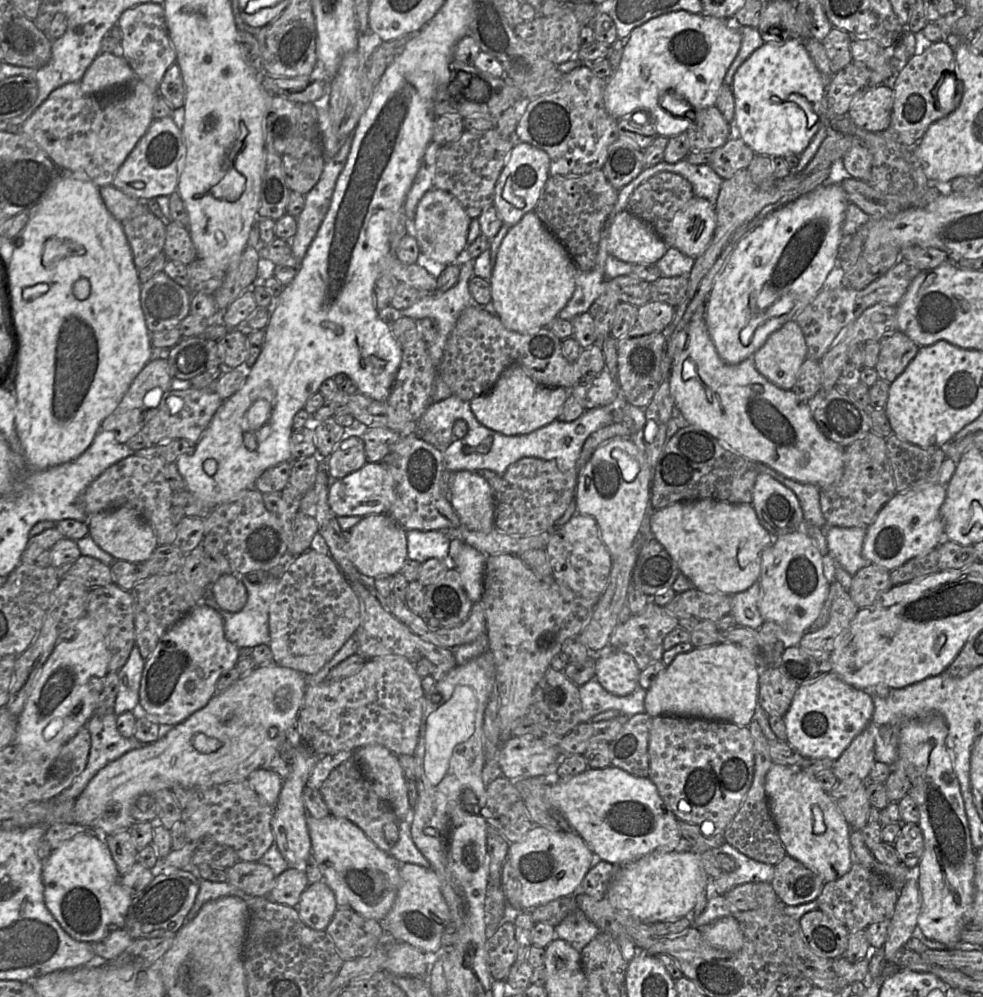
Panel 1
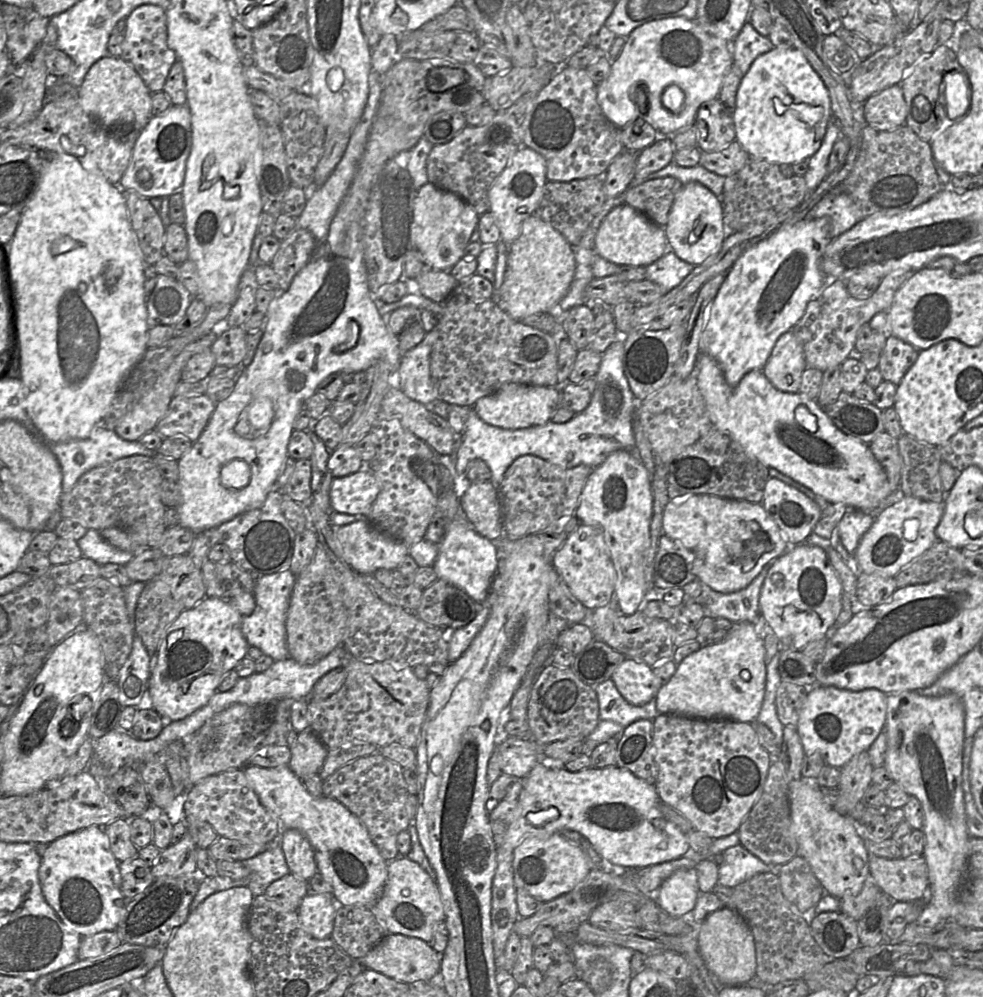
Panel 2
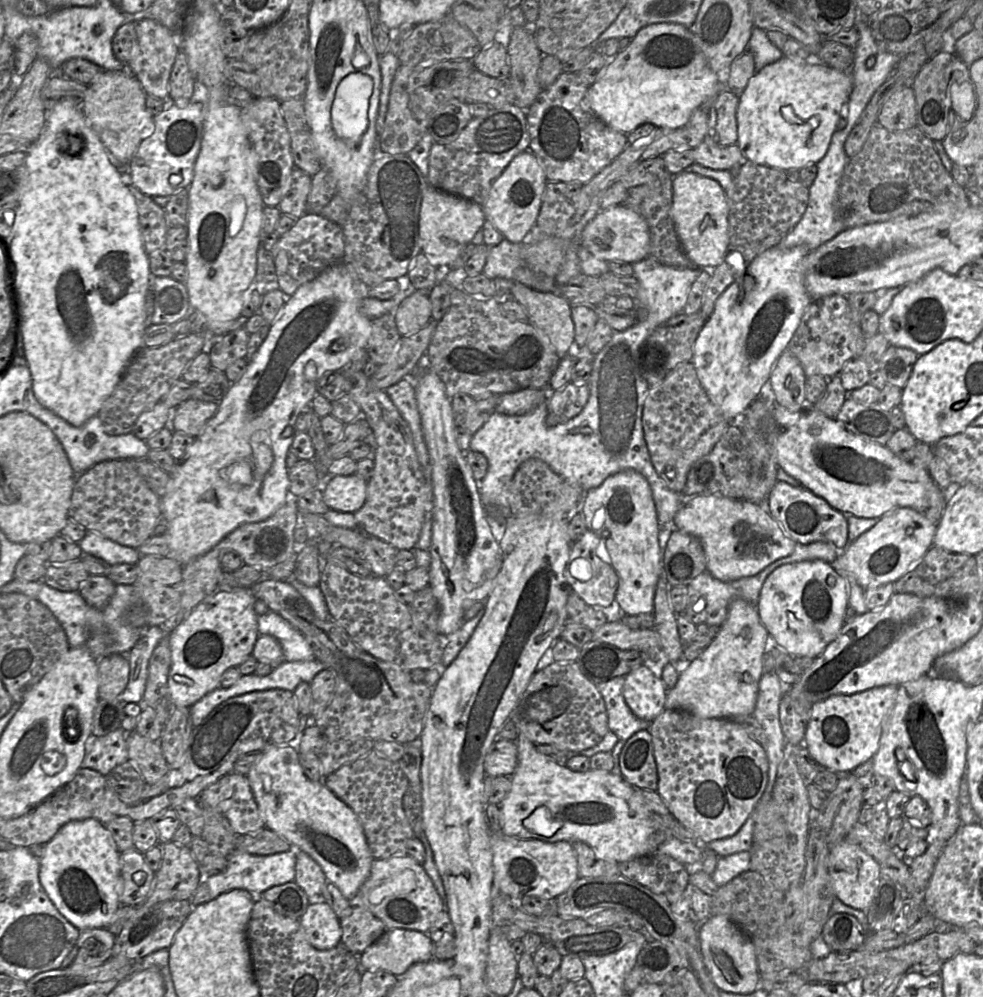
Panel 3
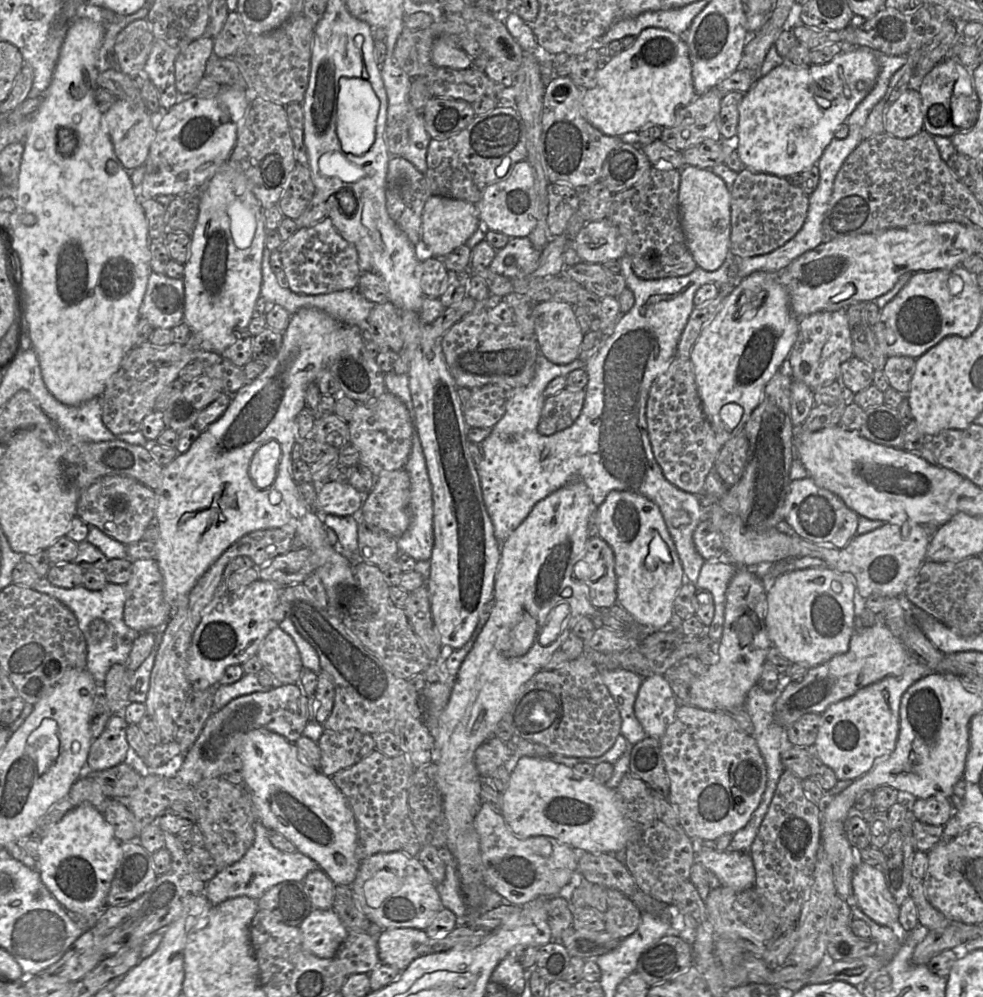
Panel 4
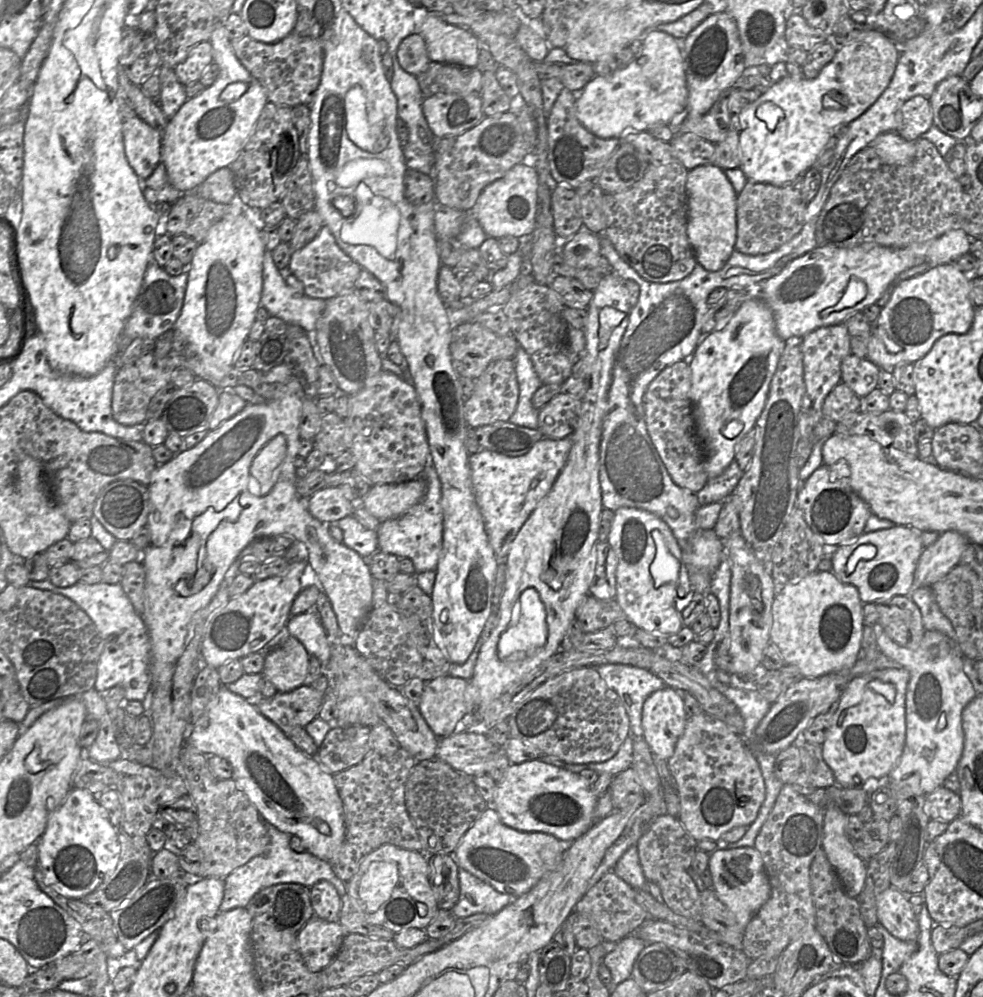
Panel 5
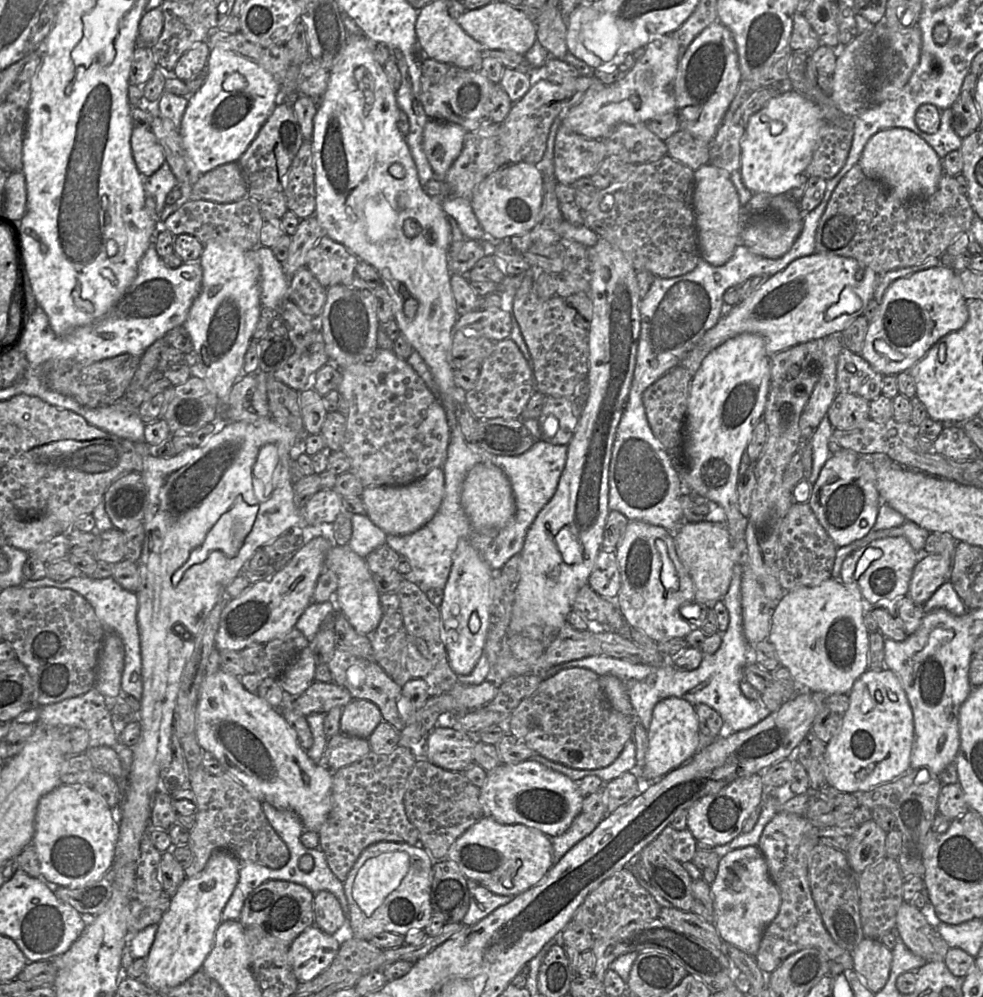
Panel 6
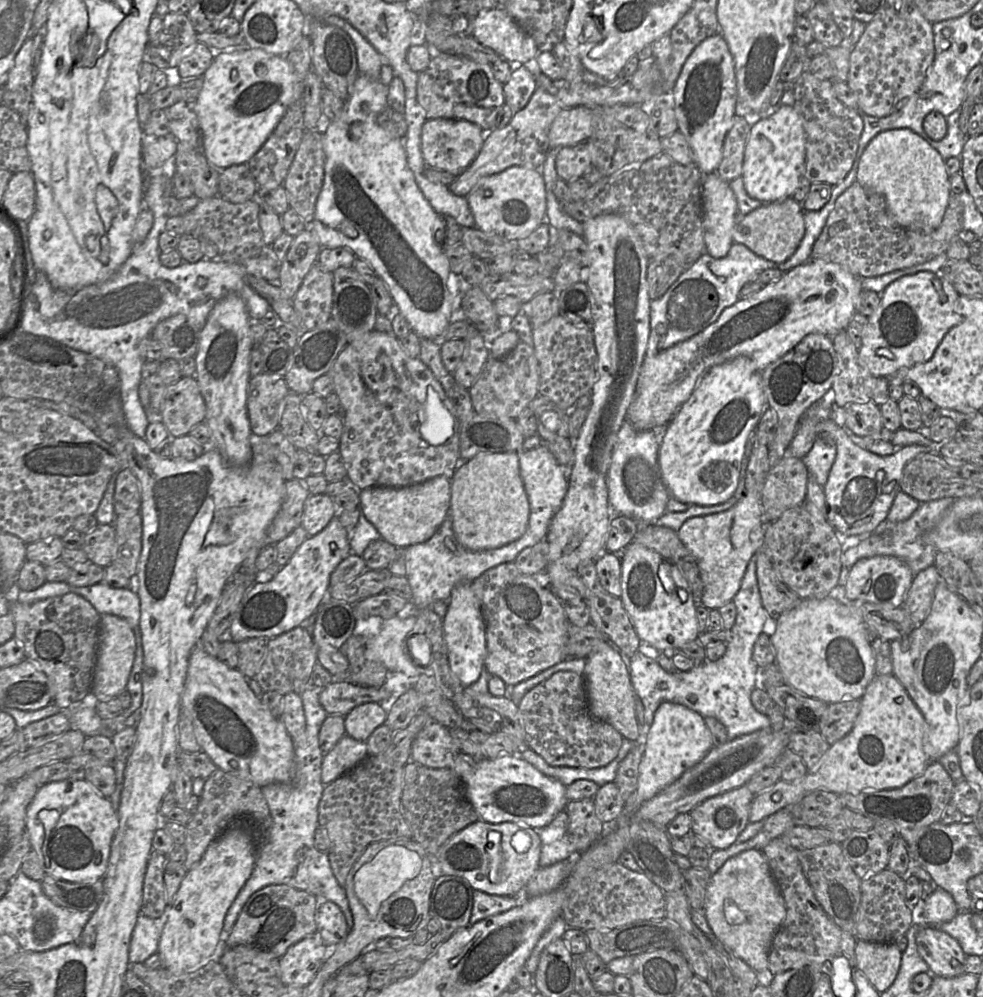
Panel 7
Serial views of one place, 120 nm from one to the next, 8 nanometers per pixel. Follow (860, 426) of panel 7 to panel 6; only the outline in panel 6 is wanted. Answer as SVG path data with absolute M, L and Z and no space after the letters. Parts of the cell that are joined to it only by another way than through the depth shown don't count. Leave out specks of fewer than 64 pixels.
M837 392L827 417L833 428L852 429L869 419L869 402L845 392Z

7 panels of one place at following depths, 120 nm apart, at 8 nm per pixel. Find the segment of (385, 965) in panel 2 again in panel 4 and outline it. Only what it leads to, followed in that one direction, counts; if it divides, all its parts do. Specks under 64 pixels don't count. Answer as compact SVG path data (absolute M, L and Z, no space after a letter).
M389 928L377 937L379 958L382 964L404 970L423 952L429 937L425 930L415 928Z

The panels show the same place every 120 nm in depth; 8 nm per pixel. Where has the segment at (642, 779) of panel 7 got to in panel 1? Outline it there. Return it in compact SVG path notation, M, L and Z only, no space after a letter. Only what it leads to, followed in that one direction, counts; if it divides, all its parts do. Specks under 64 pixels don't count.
M607 649L595 653L595 679L611 694L627 696L638 686L640 670L630 654Z

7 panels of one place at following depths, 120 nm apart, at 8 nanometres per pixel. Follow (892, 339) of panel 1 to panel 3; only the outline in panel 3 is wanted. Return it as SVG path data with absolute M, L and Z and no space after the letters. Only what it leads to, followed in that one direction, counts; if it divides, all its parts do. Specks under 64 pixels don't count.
M889 345L882 356L879 370L886 378L887 383L903 389L918 356L915 351L909 348Z

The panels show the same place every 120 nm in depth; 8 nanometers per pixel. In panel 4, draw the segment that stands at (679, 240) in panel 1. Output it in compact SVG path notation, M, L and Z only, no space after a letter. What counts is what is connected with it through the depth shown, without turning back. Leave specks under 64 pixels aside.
M685 165L681 169L678 200L686 245L697 266L706 271L719 269L728 257L732 257L729 188L710 169Z

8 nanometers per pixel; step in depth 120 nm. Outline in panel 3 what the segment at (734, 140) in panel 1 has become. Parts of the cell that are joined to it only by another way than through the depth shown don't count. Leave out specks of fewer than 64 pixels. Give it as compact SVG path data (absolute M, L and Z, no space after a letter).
M703 141L693 149L695 163L713 170L730 170L745 158L737 144L718 146Z

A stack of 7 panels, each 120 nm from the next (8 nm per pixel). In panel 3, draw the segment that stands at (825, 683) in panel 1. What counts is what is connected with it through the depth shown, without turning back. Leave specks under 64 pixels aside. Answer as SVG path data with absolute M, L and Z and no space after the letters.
M888 684L854 694L832 695L814 703L802 747L807 747L811 756L829 770L851 773L877 753L884 720L893 710L898 686Z

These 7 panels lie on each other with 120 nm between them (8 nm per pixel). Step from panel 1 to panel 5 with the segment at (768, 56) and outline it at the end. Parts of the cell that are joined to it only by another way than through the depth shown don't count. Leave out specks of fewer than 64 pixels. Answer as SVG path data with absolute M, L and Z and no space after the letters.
M864 29L850 42L837 46L834 58L816 78L787 75L773 83L740 113L740 168L747 180L784 186L804 175L829 140L884 92L898 59L899 45L879 29Z

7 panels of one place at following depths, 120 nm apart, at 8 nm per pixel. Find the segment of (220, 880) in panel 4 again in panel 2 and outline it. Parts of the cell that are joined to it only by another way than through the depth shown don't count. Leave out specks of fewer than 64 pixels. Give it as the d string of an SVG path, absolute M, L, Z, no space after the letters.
M280 843L242 862L249 869L250 877L234 881L234 887L247 886L255 895L264 894L268 885L291 873Z

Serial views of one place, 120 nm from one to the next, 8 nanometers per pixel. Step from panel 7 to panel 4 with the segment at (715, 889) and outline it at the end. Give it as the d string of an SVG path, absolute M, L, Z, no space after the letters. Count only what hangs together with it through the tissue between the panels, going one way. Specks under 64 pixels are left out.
M701 850L695 854L695 861L714 873L721 886L737 892L755 887L756 872L748 852Z

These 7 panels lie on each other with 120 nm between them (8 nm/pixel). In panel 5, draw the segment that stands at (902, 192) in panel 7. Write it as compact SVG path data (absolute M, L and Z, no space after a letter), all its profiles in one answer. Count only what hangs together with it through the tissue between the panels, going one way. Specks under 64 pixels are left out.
M897 132L879 134L869 146L883 163L891 166L907 165L916 154L914 141L905 140Z

